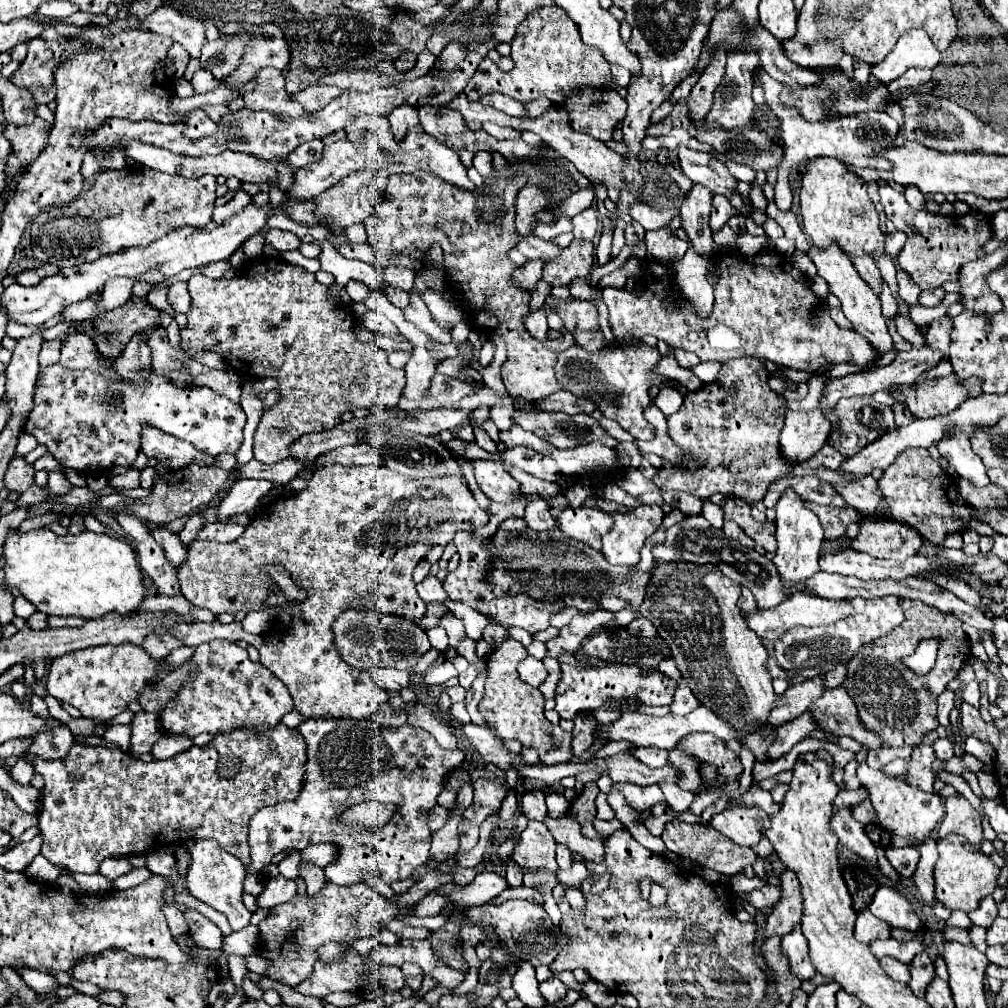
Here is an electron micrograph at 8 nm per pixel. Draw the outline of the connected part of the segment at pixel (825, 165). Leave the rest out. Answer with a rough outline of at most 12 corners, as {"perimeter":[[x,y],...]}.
{"perimeter":[[836,158],[802,176],[814,246],[882,254],[866,184]]}

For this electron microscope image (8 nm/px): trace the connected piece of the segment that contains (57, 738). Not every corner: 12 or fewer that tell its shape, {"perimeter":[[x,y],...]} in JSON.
{"perimeter":[[66,724],[40,732],[28,752],[62,758],[74,744]]}

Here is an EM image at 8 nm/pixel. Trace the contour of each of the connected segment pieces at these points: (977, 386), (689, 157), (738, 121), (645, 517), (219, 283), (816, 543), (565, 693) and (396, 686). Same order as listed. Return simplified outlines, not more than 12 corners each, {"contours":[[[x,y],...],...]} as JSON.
{"contours":[[[978,376],[962,380],[968,398],[982,396],[982,382]],[[678,146],[678,160],[688,178],[712,194],[744,206],[738,180],[706,152]],[[754,48],[728,52],[710,122],[730,130],[750,122]],[[656,504],[614,512],[602,536],[610,564],[636,566],[664,518]],[[260,256],[194,274],[184,348],[274,376],[276,464],[376,404],[388,354],[314,274]],[[802,498],[776,504],[772,562],[782,594],[816,596],[806,580],[820,572],[824,530]],[[560,662],[556,710],[594,712],[620,706],[668,706],[678,686],[640,664],[578,670]],[[368,670],[372,680],[400,694],[410,686],[408,670]]]}

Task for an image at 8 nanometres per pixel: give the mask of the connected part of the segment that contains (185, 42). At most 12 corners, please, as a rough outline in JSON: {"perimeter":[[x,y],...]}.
{"perimeter":[[170,4],[142,22],[142,28],[168,34],[198,58],[206,42],[204,24],[182,16]]}

